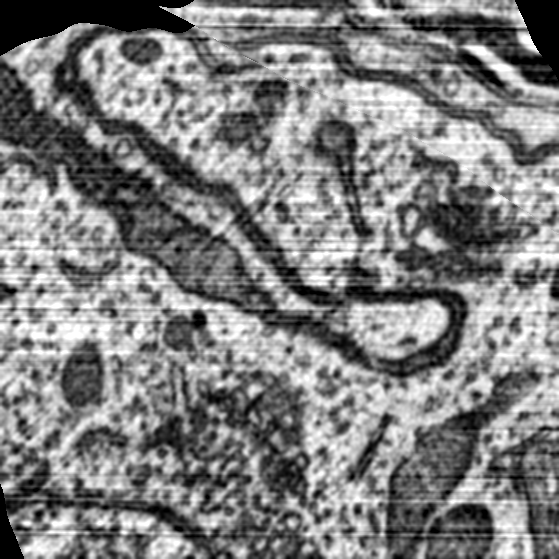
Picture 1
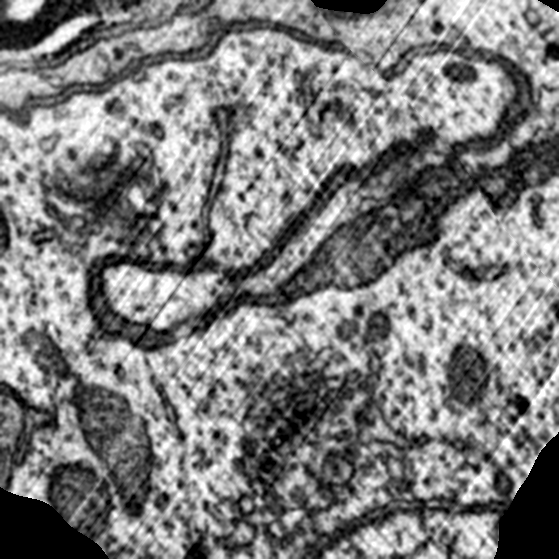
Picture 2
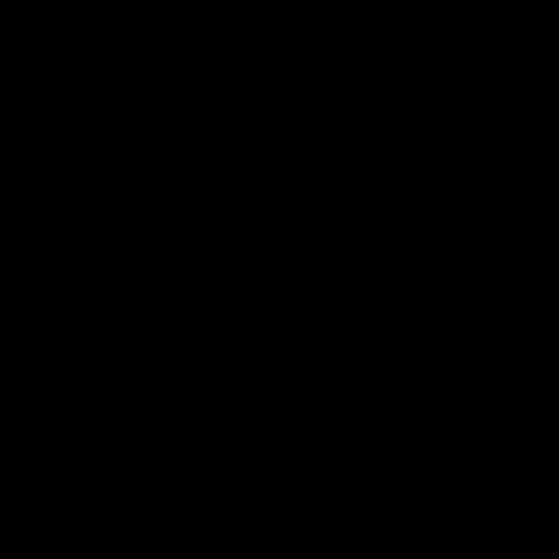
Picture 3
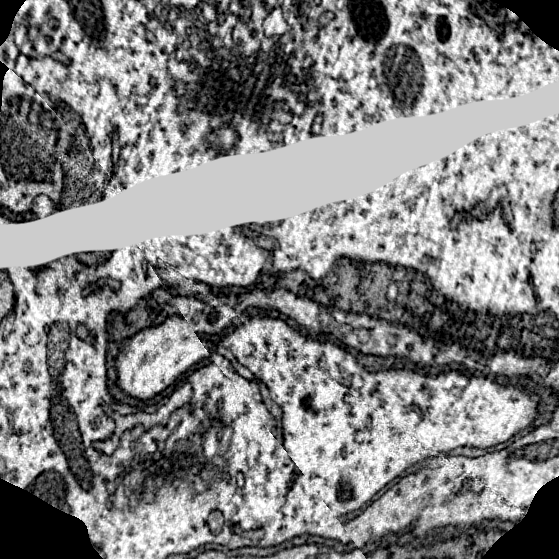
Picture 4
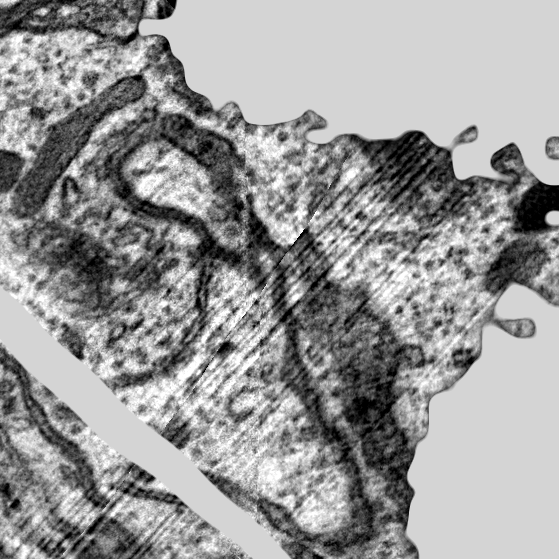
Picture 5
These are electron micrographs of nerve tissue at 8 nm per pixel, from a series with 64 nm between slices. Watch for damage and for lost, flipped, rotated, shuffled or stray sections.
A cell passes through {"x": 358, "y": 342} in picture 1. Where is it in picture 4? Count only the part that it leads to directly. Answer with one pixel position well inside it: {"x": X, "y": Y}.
{"x": 153, "y": 360}

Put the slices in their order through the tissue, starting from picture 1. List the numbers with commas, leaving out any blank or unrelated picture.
1, 2, 4, 5

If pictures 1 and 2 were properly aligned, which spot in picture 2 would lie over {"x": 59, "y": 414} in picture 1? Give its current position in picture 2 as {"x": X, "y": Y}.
{"x": 489, "y": 419}

